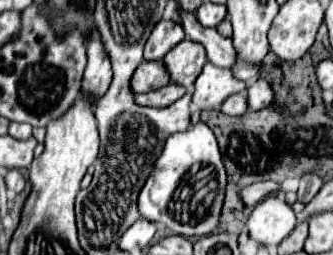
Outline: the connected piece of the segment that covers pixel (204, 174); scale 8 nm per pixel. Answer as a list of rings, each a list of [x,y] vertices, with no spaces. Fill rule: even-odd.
[[[198,122],[188,128],[188,132],[172,134],[166,140],[164,152],[156,160],[152,178],[140,192],[140,214],[148,220],[164,224],[174,234],[186,238],[206,236],[220,226],[226,184],[228,176],[216,136],[204,122]],[[178,188],[180,192],[176,192]]]

